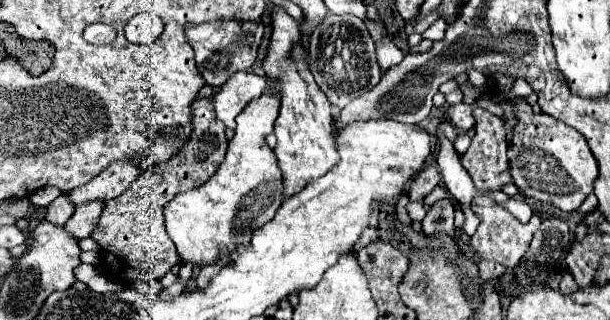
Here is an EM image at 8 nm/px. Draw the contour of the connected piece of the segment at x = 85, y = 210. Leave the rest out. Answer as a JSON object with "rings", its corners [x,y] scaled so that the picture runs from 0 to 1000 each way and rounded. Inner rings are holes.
{"rings":[[[151,628],[151,634],[138,634],[138,641],[128,641],[121,672],[111,684],[111,697],[105,703],[105,716],[125,747],[141,747],[148,741],[148,728],[154,722],[157,697],[161,697],[161,678],[164,678],[164,659],[167,659],[167,634],[164,628]]]}

